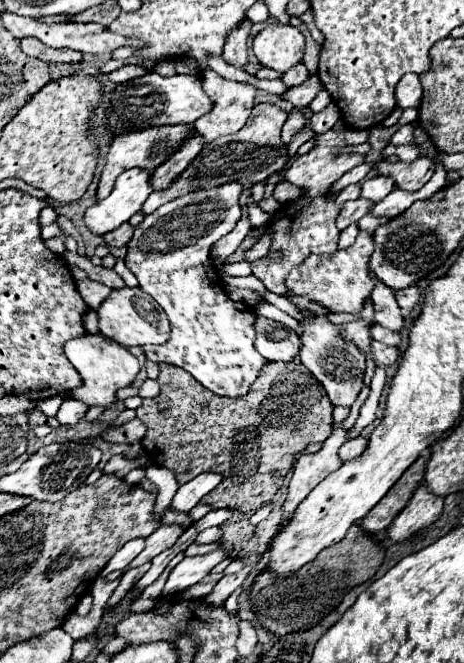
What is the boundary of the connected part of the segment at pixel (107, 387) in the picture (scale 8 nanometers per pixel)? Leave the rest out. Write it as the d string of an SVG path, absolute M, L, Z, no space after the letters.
M85 333L77 339L69 339L65 343L65 355L73 363L73 367L79 371L79 375L83 377L83 387L73 389L71 397L85 401L91 407L93 405L111 407L117 401L115 393L131 385L139 373L139 361L123 345L117 345L113 339L107 339L101 333L99 335Z

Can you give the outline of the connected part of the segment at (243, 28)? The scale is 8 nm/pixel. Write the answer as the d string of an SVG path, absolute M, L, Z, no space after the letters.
M243 19L239 27L235 27L227 41L225 41L225 49L223 49L223 59L235 67L243 67L247 63L247 39L251 33L251 21Z

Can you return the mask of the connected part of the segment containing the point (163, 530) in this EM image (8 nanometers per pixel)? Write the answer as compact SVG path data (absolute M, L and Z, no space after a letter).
M161 525L153 535L147 537L147 547L133 559L129 569L139 567L143 563L149 563L153 557L157 557L159 553L169 549L179 539L179 535L183 531L185 531L185 527L181 527L181 525Z

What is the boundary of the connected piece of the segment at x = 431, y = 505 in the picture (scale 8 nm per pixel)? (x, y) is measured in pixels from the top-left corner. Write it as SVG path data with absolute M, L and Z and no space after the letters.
M425 485L419 487L419 491L411 497L409 505L399 513L399 517L393 519L391 527L387 529L387 537L393 543L401 543L407 537L415 535L417 531L433 525L443 511L443 497L437 497L425 489Z

